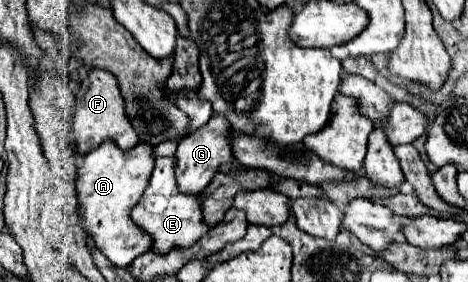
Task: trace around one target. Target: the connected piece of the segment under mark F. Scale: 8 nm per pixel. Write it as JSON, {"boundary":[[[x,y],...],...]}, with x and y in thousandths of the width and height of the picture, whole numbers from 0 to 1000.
{"boundary":[[[192,248],[171,305],[175,312],[162,333],[162,383],[158,383],[162,539],[188,546],[205,518],[214,518],[222,496],[248,504],[252,525],[261,532],[282,532],[286,511],[295,511],[295,482],[265,404],[265,355],[261,355],[244,262],[226,248]]]}

